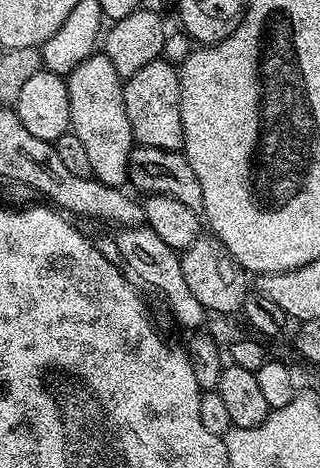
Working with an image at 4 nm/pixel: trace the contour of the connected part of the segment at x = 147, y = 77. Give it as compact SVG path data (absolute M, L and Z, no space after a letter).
M166 58L148 62L148 66L128 77L124 84L124 110L128 110L128 122L139 145L174 152L182 148L184 130L180 122L178 68L170 65Z

